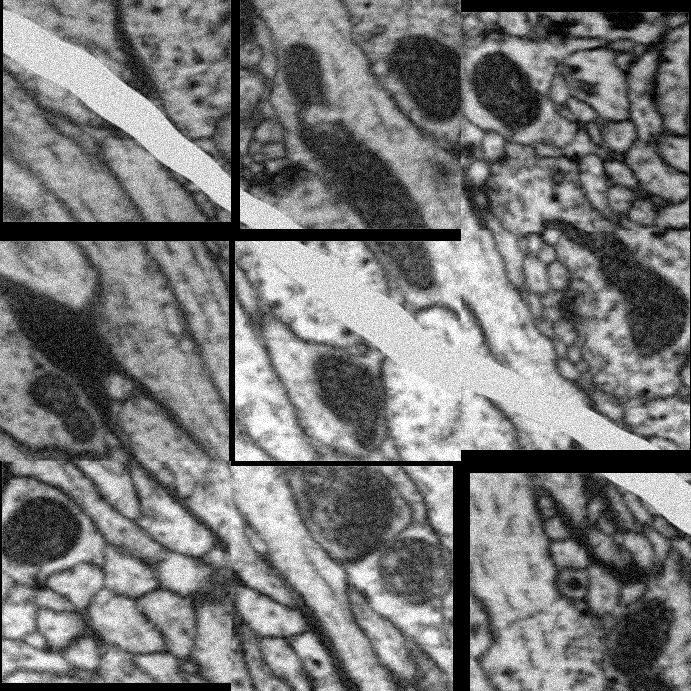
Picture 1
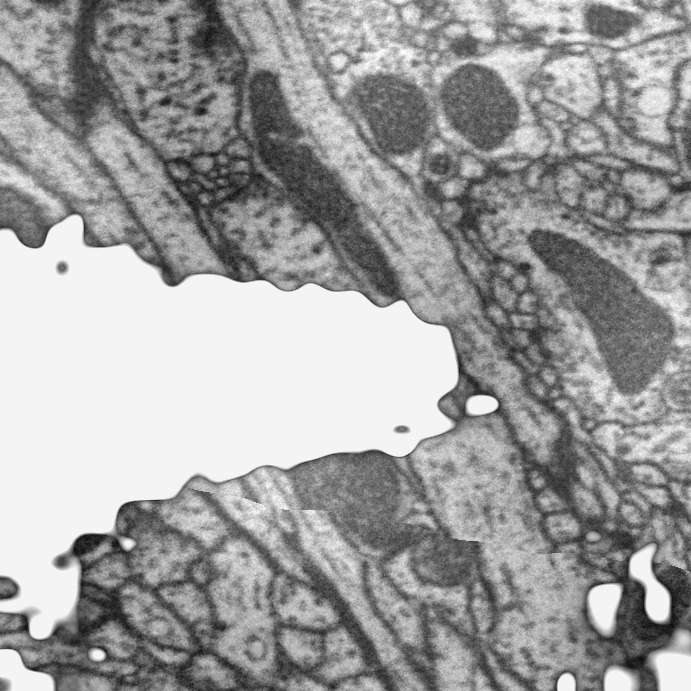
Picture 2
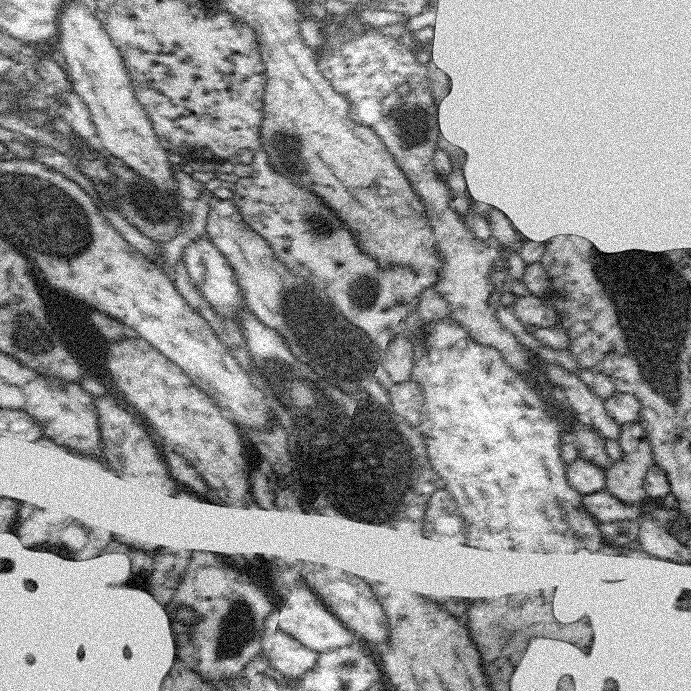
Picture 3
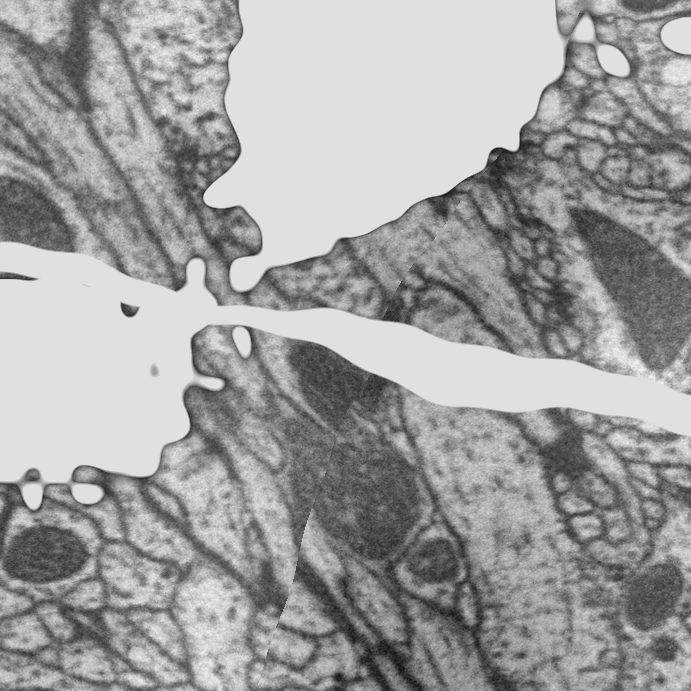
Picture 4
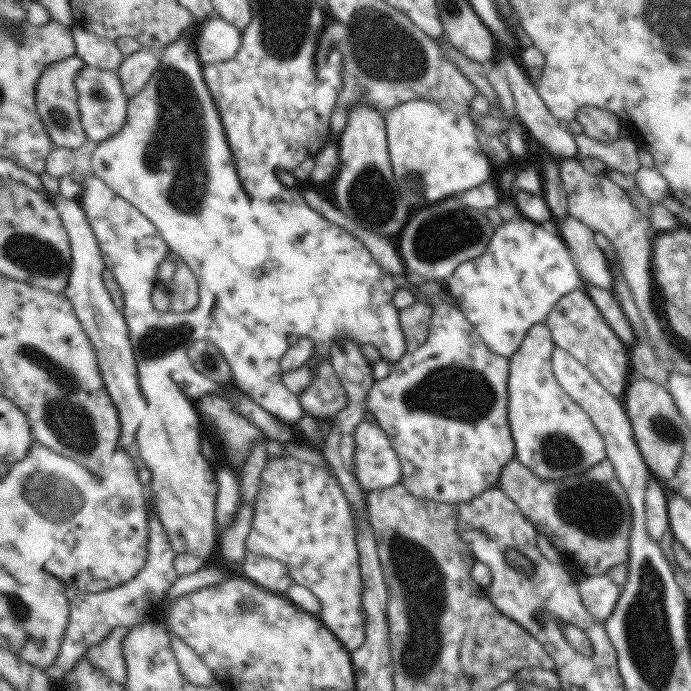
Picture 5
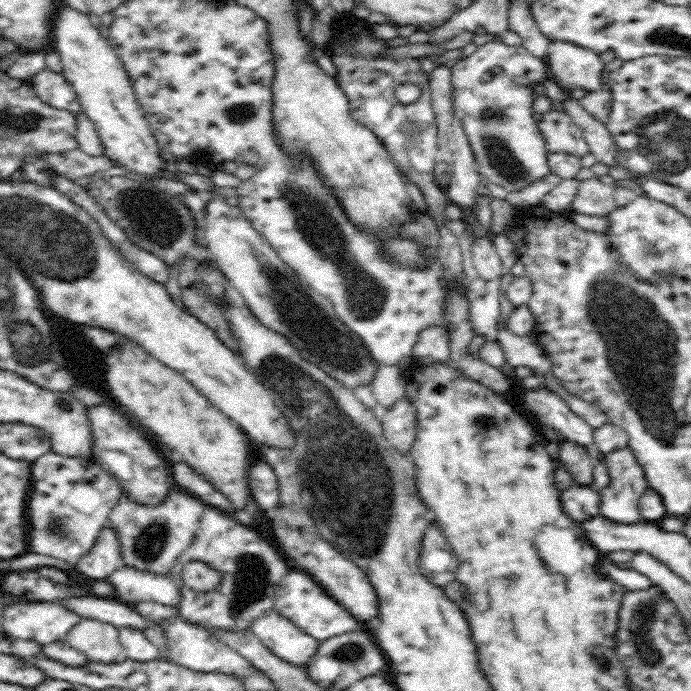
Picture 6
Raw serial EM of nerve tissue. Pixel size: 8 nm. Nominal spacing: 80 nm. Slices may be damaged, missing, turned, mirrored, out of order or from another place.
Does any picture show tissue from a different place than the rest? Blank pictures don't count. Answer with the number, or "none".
5

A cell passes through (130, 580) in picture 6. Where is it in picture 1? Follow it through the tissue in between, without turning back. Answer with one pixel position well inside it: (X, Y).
(175, 617)

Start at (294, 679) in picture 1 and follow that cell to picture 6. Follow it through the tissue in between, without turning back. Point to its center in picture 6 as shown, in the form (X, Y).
(288, 642)

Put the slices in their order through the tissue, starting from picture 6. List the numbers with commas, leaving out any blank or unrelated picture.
6, 3, 4, 2, 1

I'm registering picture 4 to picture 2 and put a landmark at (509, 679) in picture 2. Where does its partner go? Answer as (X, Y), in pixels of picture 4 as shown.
(501, 674)

